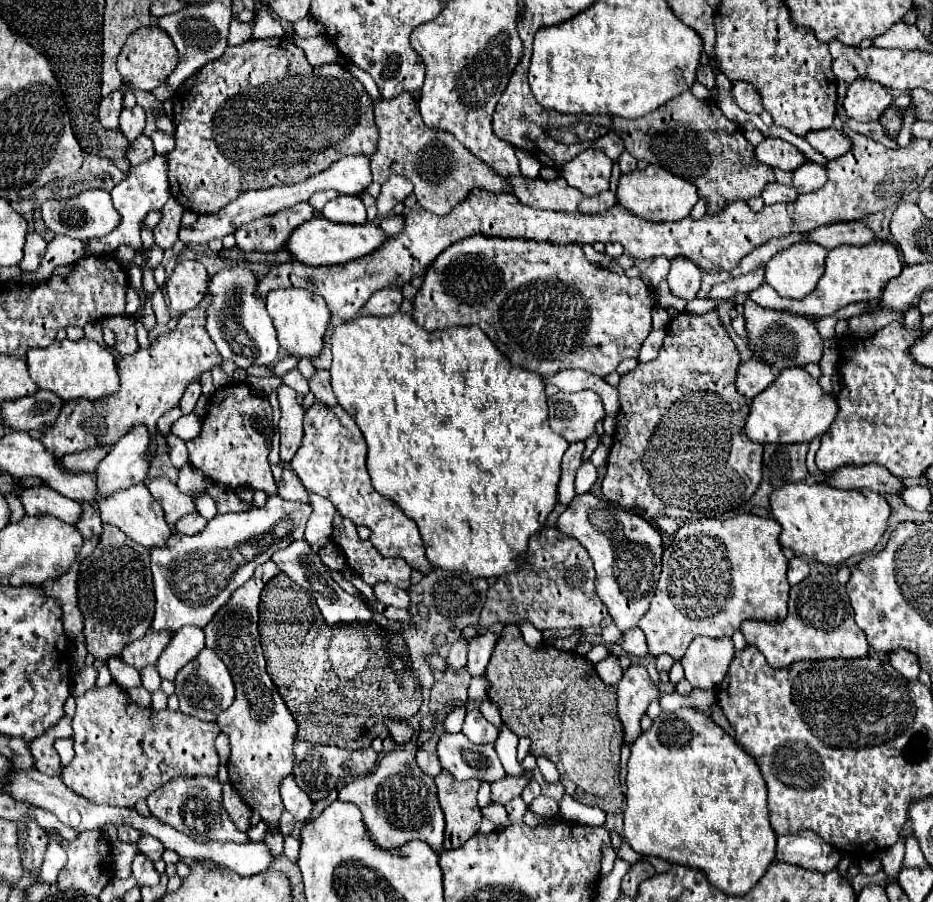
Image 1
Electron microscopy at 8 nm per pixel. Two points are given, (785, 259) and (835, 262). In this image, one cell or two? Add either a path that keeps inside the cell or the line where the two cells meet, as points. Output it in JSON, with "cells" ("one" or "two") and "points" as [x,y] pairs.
{"cells":"two","points":[[792,300],[800,301],[816,289],[822,274],[825,272],[825,261],[829,251]]}

